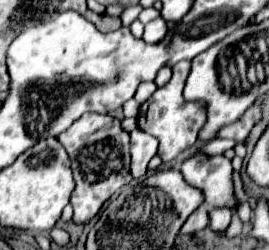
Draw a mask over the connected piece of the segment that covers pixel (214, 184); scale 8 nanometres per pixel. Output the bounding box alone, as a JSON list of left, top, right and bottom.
[180,151,238,207]

